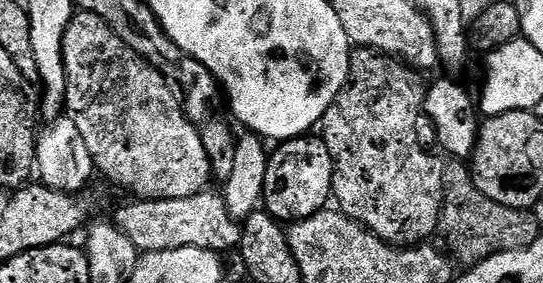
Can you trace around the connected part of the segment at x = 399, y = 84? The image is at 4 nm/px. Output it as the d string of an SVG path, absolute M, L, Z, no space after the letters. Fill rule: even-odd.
M355 48L352 49L351 52L351 63L349 64L349 76L347 77L347 83L343 86L343 91L339 93L337 96L337 100L330 106L329 109L325 112L325 116L323 117L321 123L321 137L323 139L323 143L327 145L329 148L329 152L331 153L331 162L335 166L335 171L333 172L333 180L331 181L331 188L334 194L334 197L337 199L339 197L338 205L341 207L342 213L346 214L347 217L351 218L353 221L358 222L360 226L368 229L371 233L376 234L378 238L383 239L385 242L389 242L394 244L399 248L406 248L408 246L413 246L416 244L423 244L428 241L427 238L431 233L436 233L439 230L439 215L443 213L443 171L444 167L442 165L438 166L437 163L434 162L433 159L430 158L429 155L423 151L423 146L419 143L419 118L421 122L421 115L423 114L423 95L425 93L424 83L415 82L415 77L417 77L416 71L414 69L408 68L403 64L396 64L388 55L381 54L377 50L369 50L366 48Z

